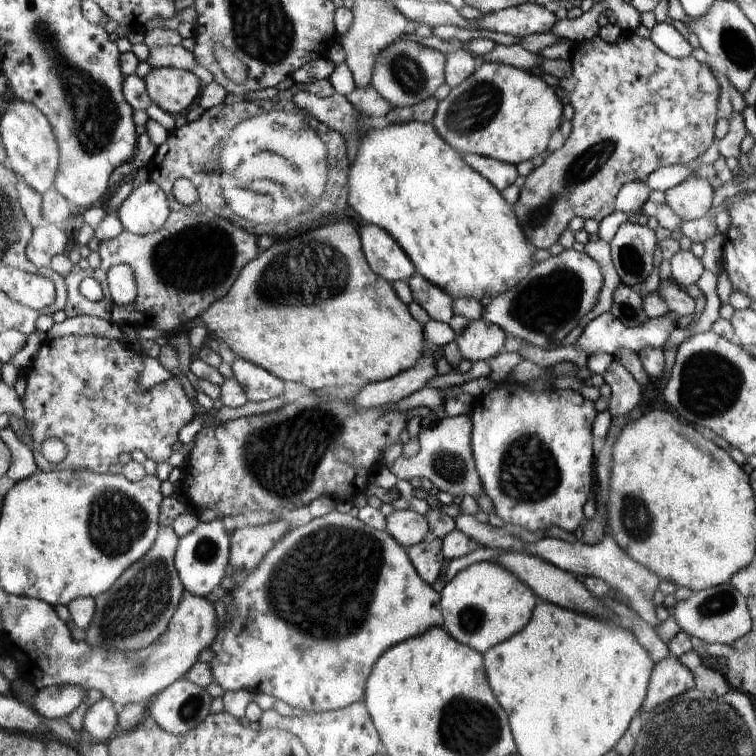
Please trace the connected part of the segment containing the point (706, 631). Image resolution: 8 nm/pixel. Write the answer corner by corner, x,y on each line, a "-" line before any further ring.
729,583
693,592
682,602
671,603
672,618
686,636
696,637
704,645
732,645
753,628
753,621
745,597

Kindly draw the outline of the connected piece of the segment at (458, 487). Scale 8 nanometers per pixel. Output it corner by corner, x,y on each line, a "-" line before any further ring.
470,414
454,417
444,417
441,420
429,418
420,430
416,441
420,444
418,454
412,458
400,456
388,470
398,480
410,480
411,478
425,478
429,480
434,488
440,492
447,492
452,497
458,498
470,495
473,498
481,496
484,488
482,480
476,472
474,454
470,448
472,438
472,420

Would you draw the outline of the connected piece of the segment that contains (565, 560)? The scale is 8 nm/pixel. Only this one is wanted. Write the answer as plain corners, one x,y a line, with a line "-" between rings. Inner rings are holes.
604,534
604,538
598,544
590,545
581,541
570,543
543,536
538,542
527,543
524,548
526,548
527,554
546,560
569,574
583,574
586,577
593,576
604,580
610,588
626,596
630,602
630,608
634,609
640,618
646,620
652,628
661,624
653,604
653,595
658,590
661,579
654,572
650,572
646,566
632,560
624,550
618,547
612,536

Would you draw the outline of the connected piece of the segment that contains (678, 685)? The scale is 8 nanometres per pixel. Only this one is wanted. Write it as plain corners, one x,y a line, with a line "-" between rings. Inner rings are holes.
669,652
664,660
654,666
648,696
642,709
652,710
693,689
696,689
694,672

